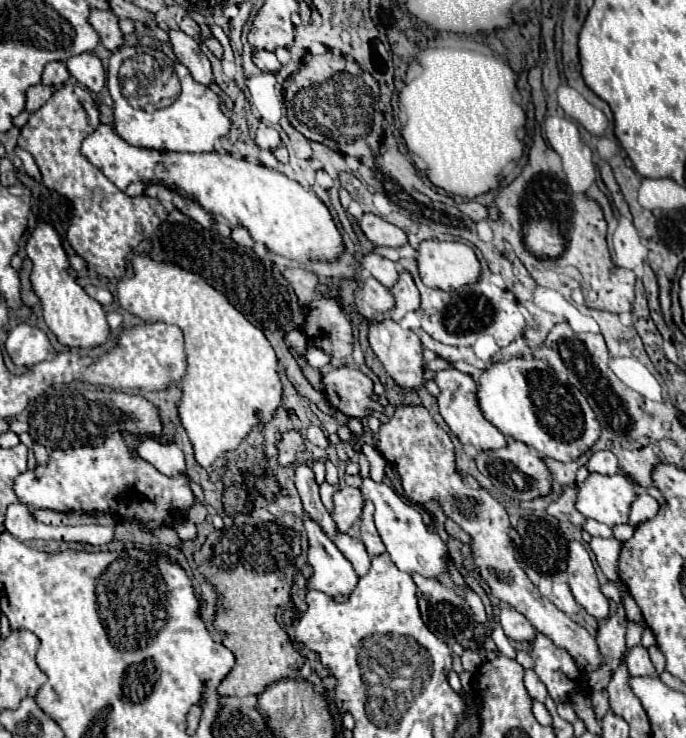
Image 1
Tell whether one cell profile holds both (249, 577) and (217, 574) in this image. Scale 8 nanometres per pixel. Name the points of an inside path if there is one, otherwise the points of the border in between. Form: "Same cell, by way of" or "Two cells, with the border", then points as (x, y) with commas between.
Same cell, by way of (233, 584)

